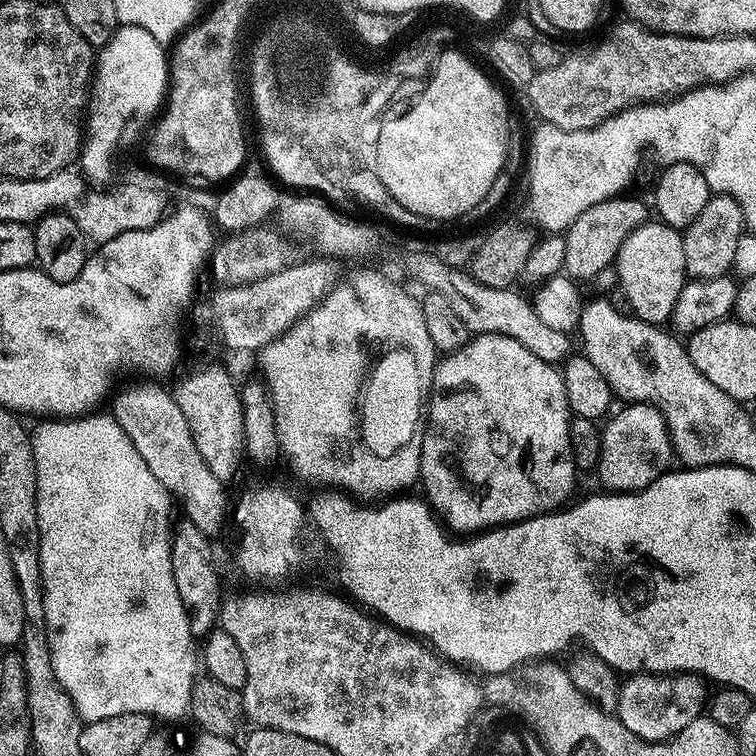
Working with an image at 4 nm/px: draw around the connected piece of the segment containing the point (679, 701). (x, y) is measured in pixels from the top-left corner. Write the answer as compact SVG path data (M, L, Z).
M632 674L619 685L614 712L630 734L643 740L668 742L686 730L690 722L701 719L710 700L710 691L704 684L707 683L696 674Z

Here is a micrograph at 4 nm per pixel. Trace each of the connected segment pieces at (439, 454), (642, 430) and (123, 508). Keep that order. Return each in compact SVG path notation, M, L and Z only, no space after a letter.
M476 334L469 339L467 344L447 353L437 363L432 375L432 392L434 395L427 401L426 419L422 424L424 436L420 439L419 483L424 484L425 494L423 493L423 495L433 513L453 533L479 534L490 528L517 524L519 520L545 516L548 512L557 511L563 505L560 503L571 494L572 487L576 484L576 460L578 461L578 456L573 449L570 438L570 426L568 425L570 413L566 402L566 386L559 367L542 362L542 358L538 358L538 354L530 354L530 350L526 350L526 346L522 346L522 342L514 342L514 338L506 338L502 334L486 334L485 336Z
M653 404L623 405L621 412L611 413L608 425L600 433L600 450L595 461L600 480L612 494L635 494L650 487L659 476L669 471L674 453L668 427L660 409Z
M89 414L79 418L48 418L35 429L31 429L32 449L34 450L34 462L36 463L36 509L38 510L38 526L40 527L40 584L44 587L44 631L48 634L48 645L50 646L50 654L52 655L52 669L58 678L58 682L68 697L72 699L76 707L76 713L80 716L81 721L93 724L99 720L109 720L118 714L134 714L135 712L143 712L149 718L160 720L176 720L179 716L187 717L189 715L188 707L190 706L190 694L192 688L196 685L198 679L198 644L190 630L190 622L188 621L188 612L184 608L182 598L178 594L178 586L174 586L174 570L172 569L172 530L174 527L174 519L172 520L172 506L174 508L174 497L168 492L166 486L158 482L153 471L146 462L143 461L141 454L135 449L134 442L127 437L125 430L118 424L112 414L100 416L101 414Z

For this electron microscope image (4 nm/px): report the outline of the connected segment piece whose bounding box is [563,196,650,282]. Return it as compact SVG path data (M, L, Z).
M619 196L614 199L600 202L584 210L563 233L566 242L564 259L565 275L583 282L588 278L598 275L607 265L615 261L617 250L622 242L638 225L645 223L650 216L647 203L630 198L631 196Z

